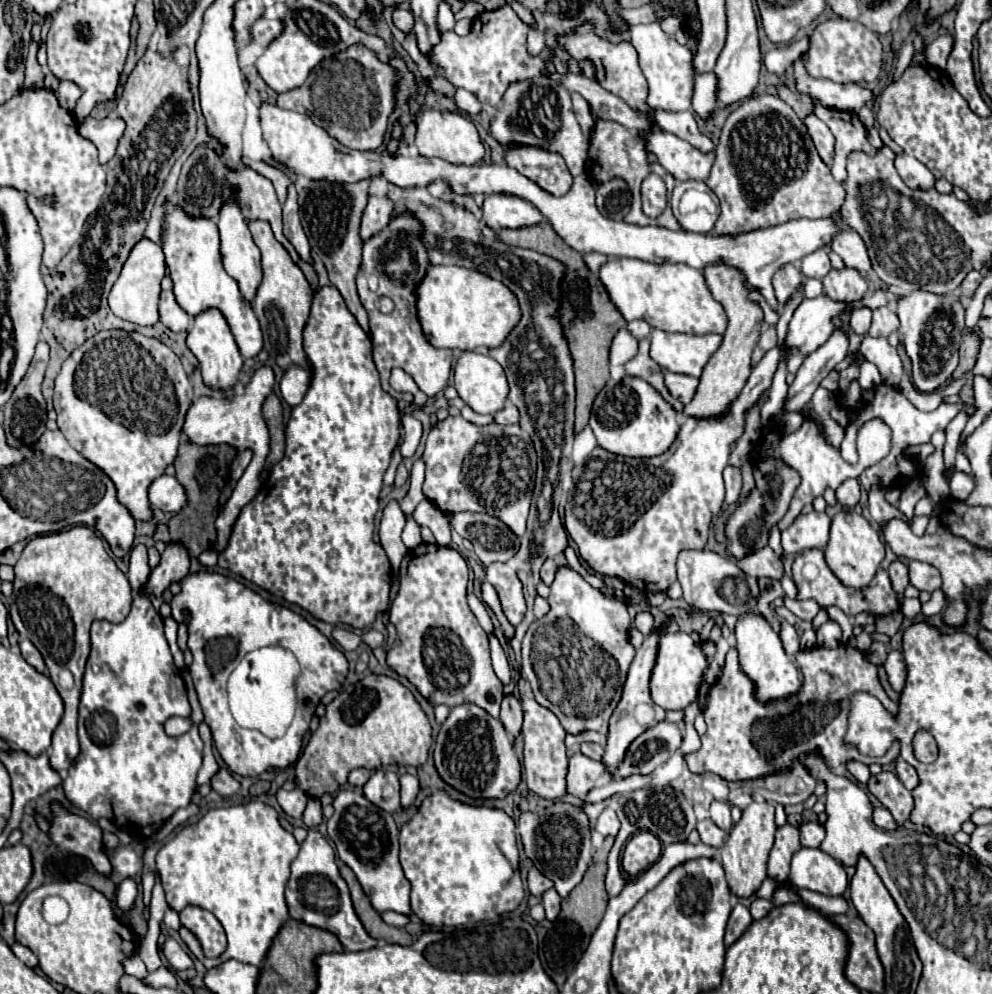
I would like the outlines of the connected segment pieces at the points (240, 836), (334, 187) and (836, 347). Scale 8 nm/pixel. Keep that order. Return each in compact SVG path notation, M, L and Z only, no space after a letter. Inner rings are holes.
M249 801L245 805L231 805L231 807L215 807L209 809L197 823L183 827L169 843L165 843L157 853L157 871L161 875L161 883L165 889L165 897L171 909L181 913L187 905L195 905L201 909L211 911L223 925L227 933L227 949L223 955L209 959L203 955L201 947L189 947L191 953L209 969L223 961L235 959L241 963L261 965L265 953L289 917L285 905L285 883L289 879L289 865L297 857L299 845L295 837L279 825L279 815L271 805L261 801Z
M305 181L303 189L297 191L297 203L299 203L301 225L309 239L311 249L325 263L331 283L339 289L347 309L357 319L359 327L367 333L367 337L371 339L367 313L355 291L355 273L361 263L361 245L363 245L359 239L359 219L361 219L363 207L367 205L367 183L369 181L341 185L341 183L329 183L329 181Z
M835 331L823 347L805 357L803 365L795 374L795 381L789 385L789 395L785 403L787 411L801 411L811 401L811 395L819 387L821 379L827 377L833 367L847 357L847 347L847 335Z

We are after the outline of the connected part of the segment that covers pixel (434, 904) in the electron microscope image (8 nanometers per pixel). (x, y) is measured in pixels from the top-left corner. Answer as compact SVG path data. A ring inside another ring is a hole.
M443 791L427 797L415 817L403 825L399 833L401 867L411 883L411 909L427 925L467 925L495 919L515 911L523 897L523 881L519 873L519 849L515 837L515 821L501 809L471 807L451 799Z

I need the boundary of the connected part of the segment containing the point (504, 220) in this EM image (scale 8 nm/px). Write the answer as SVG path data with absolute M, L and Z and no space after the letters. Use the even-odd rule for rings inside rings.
M489 195L483 201L483 221L493 231L499 229L519 229L541 223L543 215L525 199L513 195Z

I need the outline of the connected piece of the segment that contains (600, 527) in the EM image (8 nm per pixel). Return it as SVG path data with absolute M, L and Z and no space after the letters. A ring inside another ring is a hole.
M773 347L765 357L753 367L739 399L731 405L729 413L723 419L687 419L669 451L651 459L633 459L613 455L601 447L595 447L589 459L583 465L581 477L575 481L575 489L569 493L565 505L565 529L569 537L577 543L579 555L587 561L587 565L599 575L619 577L625 583L637 587L639 591L667 591L671 583L675 583L675 561L683 549L703 549L707 543L707 531L711 519L719 513L725 497L723 487L723 469L729 465L731 445L743 433L743 411L759 399L759 395L771 387L773 373L777 369L777 361L781 357L781 349Z

